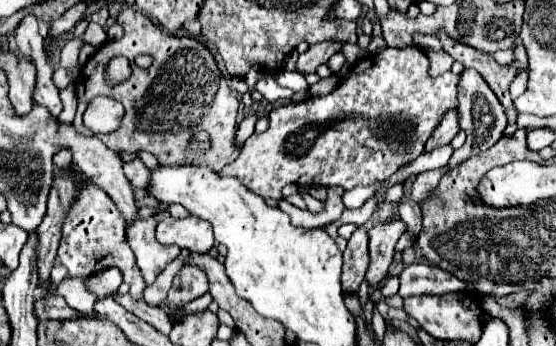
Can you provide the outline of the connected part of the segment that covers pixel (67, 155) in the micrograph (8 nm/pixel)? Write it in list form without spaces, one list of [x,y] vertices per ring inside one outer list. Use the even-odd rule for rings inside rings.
[[[65,149],[65,151],[59,151],[55,157],[53,157],[53,163],[63,169],[63,171],[69,171],[69,169],[75,169],[73,163],[71,163],[71,151]]]

